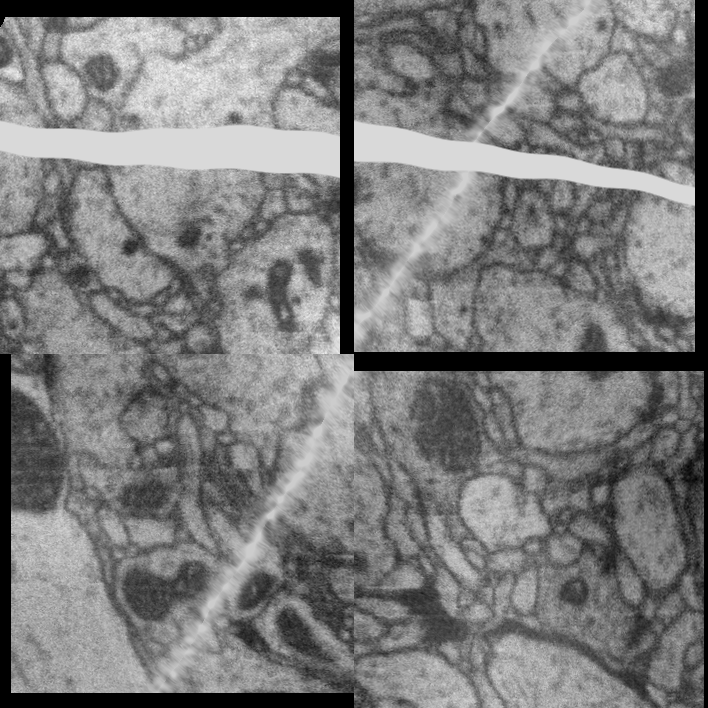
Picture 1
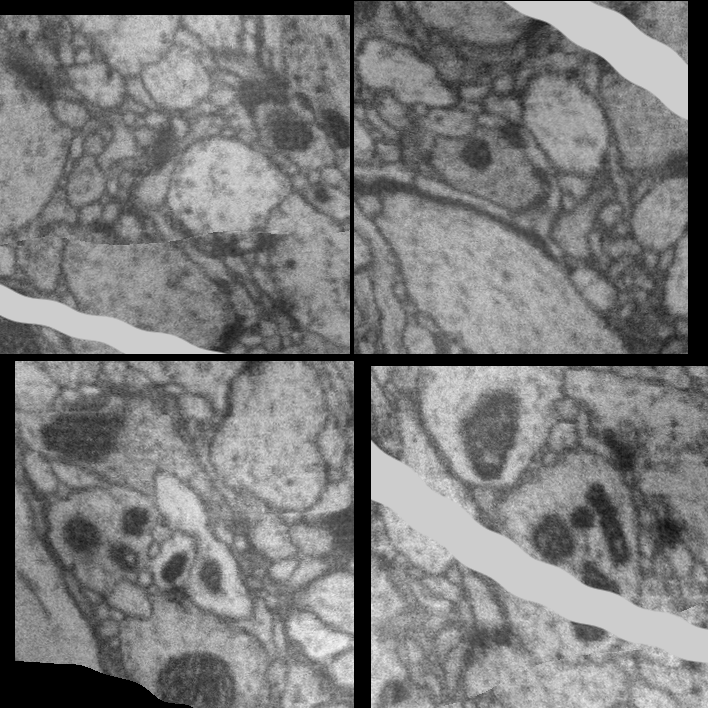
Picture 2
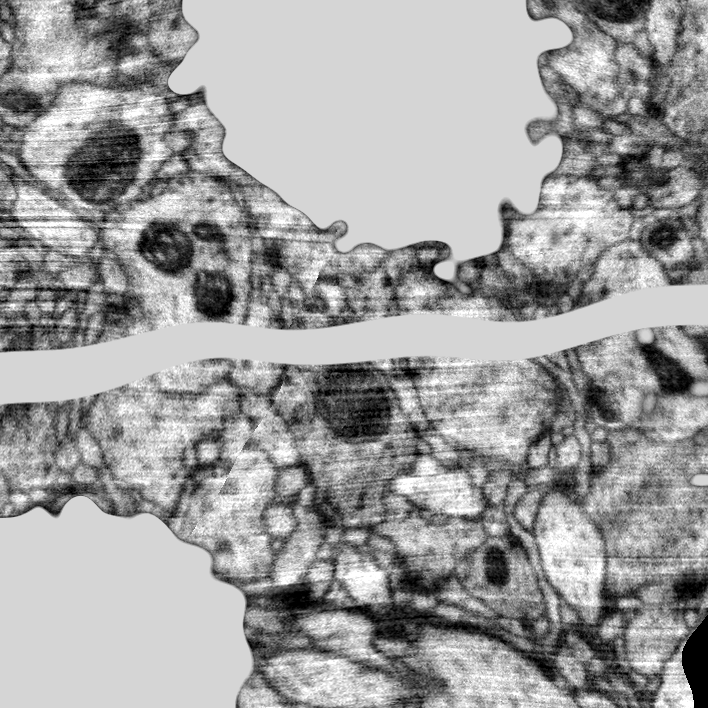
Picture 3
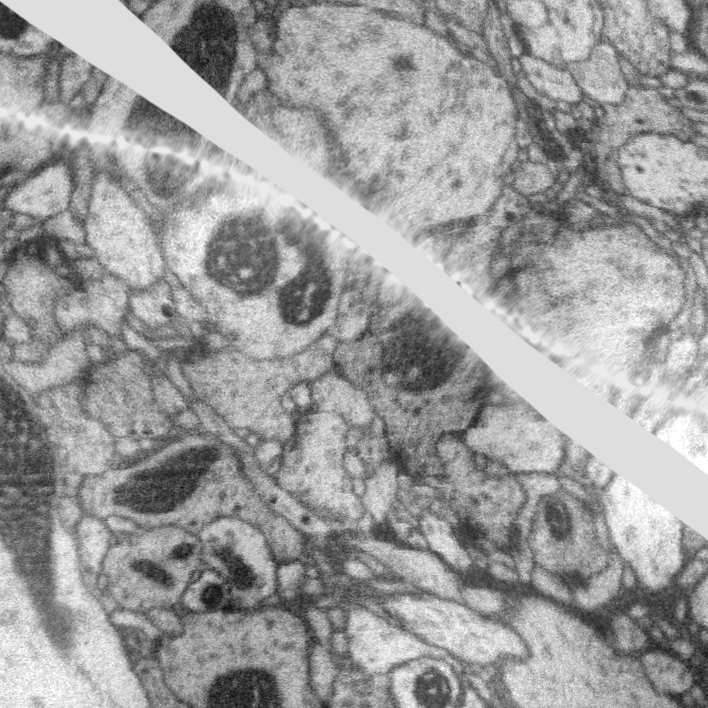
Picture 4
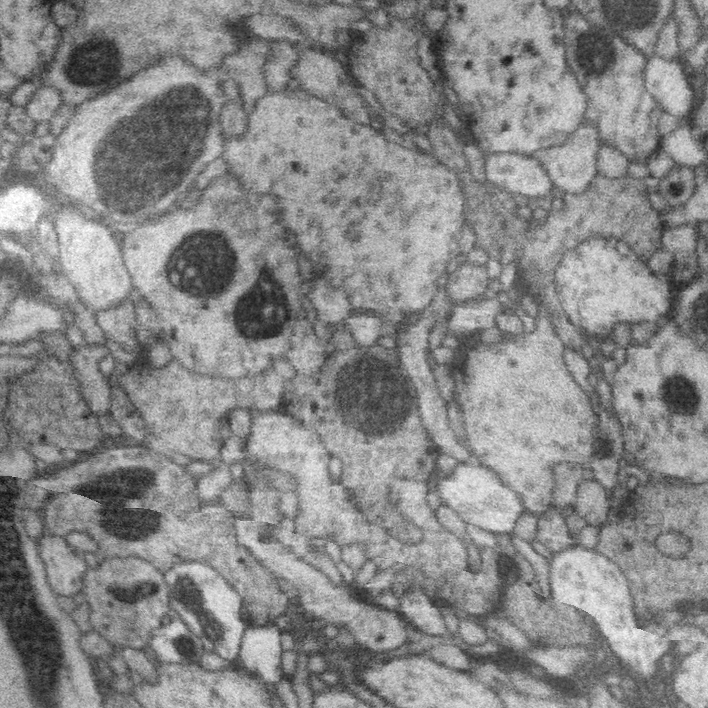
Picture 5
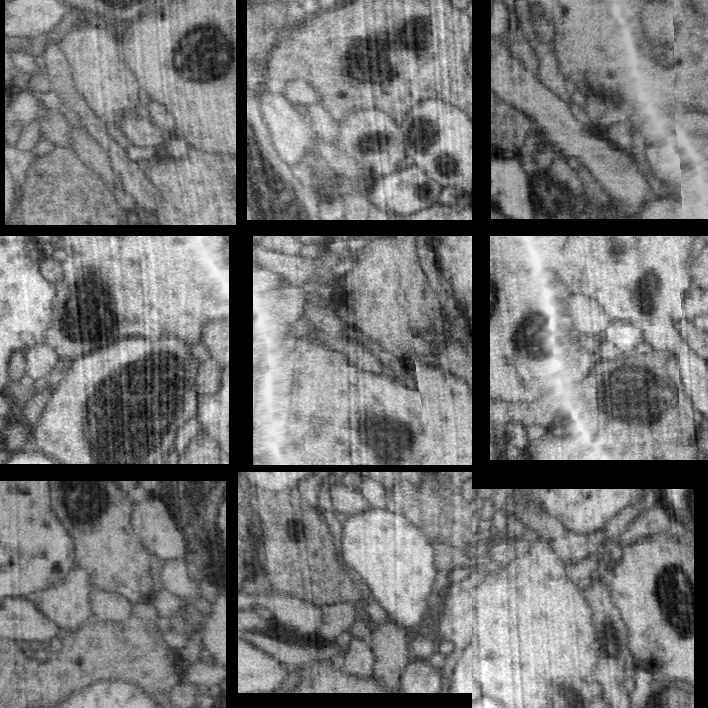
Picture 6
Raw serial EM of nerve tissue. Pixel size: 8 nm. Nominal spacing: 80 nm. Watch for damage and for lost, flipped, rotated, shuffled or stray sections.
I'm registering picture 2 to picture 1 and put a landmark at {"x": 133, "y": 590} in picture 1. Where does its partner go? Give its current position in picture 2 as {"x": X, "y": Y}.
{"x": 69, "y": 537}

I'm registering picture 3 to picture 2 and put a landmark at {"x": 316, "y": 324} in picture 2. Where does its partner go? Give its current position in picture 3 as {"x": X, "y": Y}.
{"x": 631, "y": 416}

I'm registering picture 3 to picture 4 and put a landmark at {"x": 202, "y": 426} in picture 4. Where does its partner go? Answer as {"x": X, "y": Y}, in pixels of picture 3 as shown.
{"x": 90, "y": 476}

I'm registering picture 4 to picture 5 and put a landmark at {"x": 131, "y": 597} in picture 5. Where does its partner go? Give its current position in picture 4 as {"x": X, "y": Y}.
{"x": 157, "y": 563}

